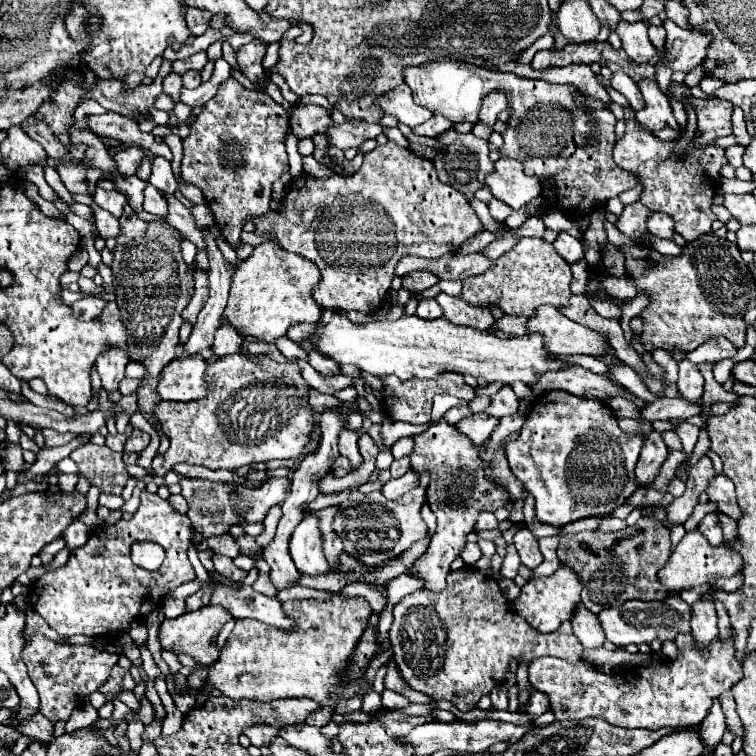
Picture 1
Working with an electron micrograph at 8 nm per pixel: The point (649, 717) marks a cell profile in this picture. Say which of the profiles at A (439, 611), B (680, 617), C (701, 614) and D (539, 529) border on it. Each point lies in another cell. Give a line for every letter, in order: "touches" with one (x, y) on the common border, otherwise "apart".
A: touches (556, 656)
B: touches (680, 632)
C: touches (695, 639)
D: apart

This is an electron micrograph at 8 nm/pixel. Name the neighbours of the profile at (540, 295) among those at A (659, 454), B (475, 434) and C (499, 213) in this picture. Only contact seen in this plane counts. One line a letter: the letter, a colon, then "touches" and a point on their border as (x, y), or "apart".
A: apart
B: apart
C: apart

